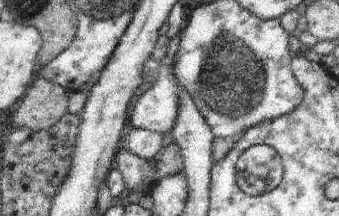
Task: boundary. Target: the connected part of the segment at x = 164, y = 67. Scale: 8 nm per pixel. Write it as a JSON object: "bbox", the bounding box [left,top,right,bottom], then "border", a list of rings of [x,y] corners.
{"bbox":[131,37,181,133],"border":[[[180,37],[170,39],[166,56],[160,61],[157,81],[145,91],[131,111],[131,127],[165,133],[172,130],[178,112],[178,91],[181,85],[173,73]]]}

